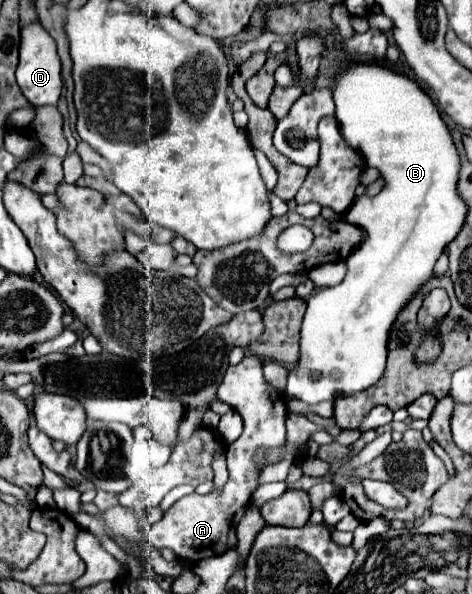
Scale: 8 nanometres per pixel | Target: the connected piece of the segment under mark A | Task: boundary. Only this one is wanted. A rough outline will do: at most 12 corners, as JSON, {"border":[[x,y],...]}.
{"border":[[263,360],[229,366],[217,398],[243,418],[221,492],[189,494],[145,530],[195,564],[235,546],[257,448],[287,442]]}

